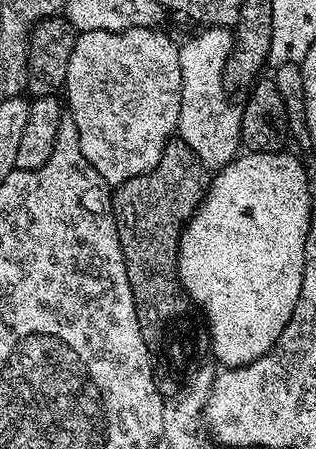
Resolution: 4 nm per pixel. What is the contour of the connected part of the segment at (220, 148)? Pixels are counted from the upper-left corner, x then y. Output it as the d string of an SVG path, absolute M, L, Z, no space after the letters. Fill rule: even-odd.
M208 26L200 29L200 34L195 34L186 43L179 47L179 59L181 60L181 116L179 117L178 137L183 139L193 152L209 168L222 168L234 162L241 150L241 116L243 107L237 101L231 102L227 95L228 83L225 81L225 64L235 47L235 35L226 26Z

